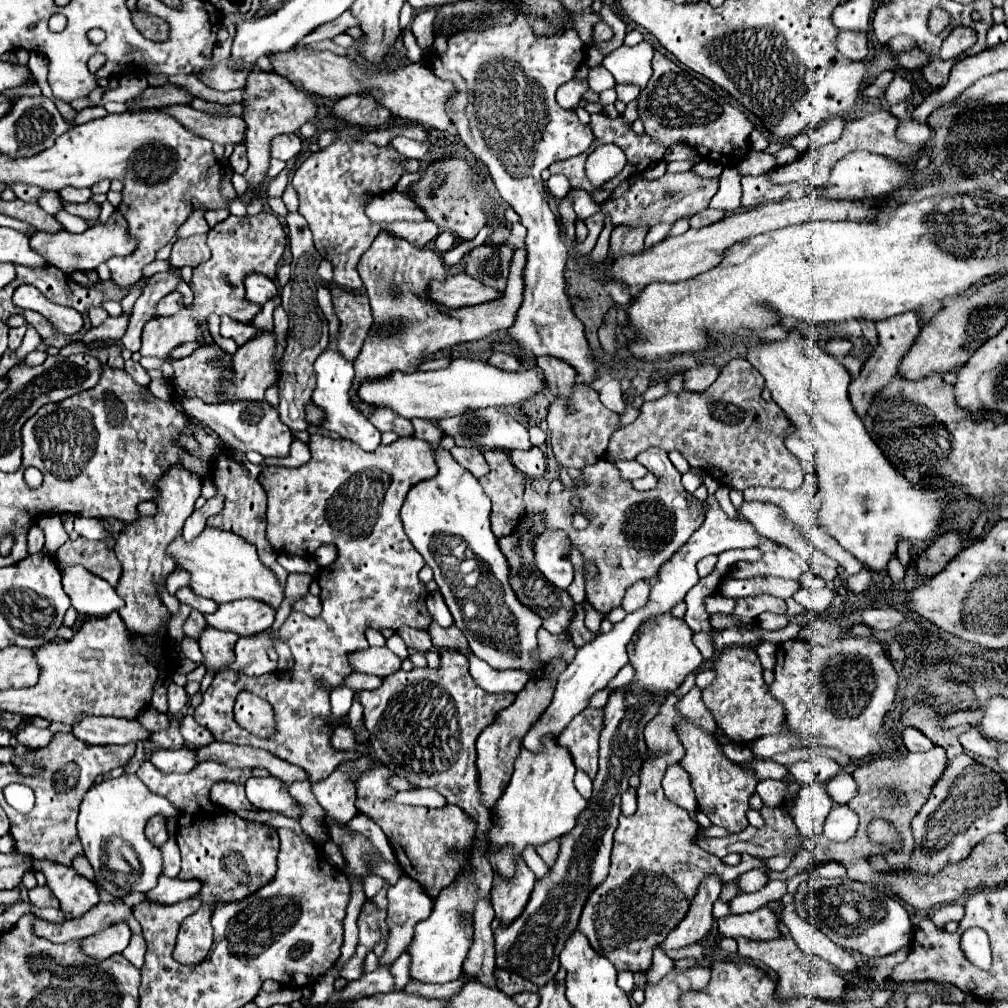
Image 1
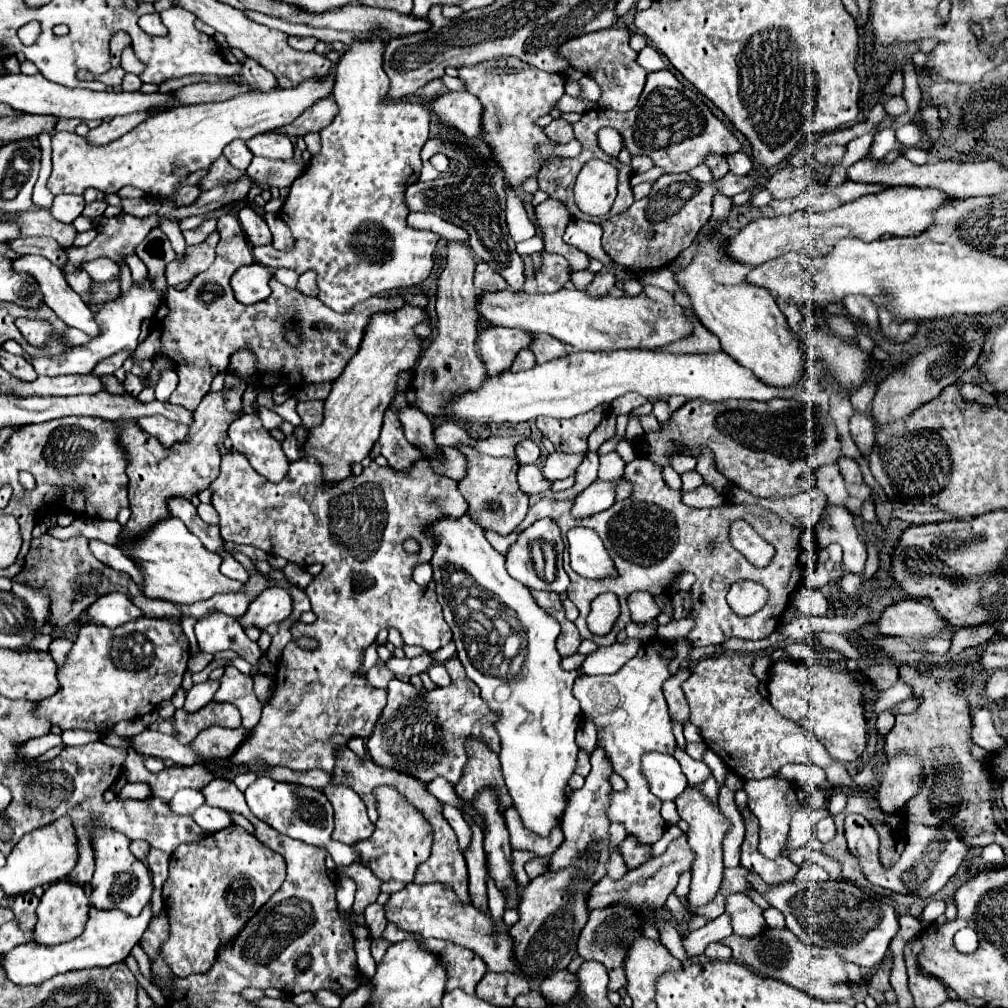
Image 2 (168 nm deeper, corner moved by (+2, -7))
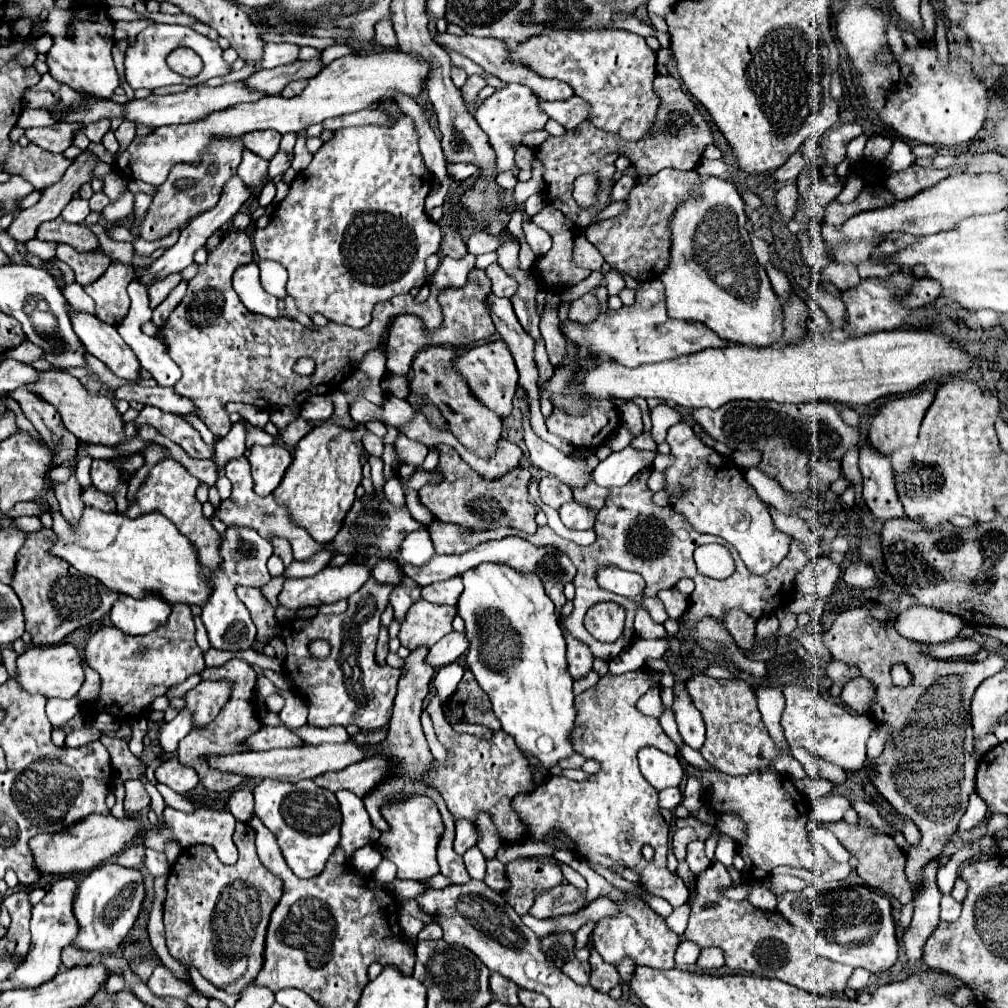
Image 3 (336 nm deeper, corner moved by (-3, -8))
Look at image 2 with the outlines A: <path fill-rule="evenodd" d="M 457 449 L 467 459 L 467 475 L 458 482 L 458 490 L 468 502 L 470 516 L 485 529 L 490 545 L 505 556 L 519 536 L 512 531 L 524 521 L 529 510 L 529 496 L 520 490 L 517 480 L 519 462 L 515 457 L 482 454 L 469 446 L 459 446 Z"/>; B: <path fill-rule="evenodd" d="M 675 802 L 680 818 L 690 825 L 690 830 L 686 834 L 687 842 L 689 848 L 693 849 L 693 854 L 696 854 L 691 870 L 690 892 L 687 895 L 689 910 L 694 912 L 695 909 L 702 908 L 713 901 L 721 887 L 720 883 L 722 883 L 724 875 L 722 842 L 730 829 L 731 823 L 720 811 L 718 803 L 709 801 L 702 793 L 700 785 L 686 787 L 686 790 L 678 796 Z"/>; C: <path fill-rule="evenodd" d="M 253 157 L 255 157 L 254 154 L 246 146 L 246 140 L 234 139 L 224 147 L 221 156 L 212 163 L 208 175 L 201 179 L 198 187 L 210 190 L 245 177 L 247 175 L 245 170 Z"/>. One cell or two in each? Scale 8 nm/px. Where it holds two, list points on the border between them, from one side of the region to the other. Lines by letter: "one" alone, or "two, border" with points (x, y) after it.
A: two, border (485, 530), (493, 530), (500, 535), (511, 533)
B: one
C: two, border (221, 156), (223, 155), (233, 166), (244, 170)

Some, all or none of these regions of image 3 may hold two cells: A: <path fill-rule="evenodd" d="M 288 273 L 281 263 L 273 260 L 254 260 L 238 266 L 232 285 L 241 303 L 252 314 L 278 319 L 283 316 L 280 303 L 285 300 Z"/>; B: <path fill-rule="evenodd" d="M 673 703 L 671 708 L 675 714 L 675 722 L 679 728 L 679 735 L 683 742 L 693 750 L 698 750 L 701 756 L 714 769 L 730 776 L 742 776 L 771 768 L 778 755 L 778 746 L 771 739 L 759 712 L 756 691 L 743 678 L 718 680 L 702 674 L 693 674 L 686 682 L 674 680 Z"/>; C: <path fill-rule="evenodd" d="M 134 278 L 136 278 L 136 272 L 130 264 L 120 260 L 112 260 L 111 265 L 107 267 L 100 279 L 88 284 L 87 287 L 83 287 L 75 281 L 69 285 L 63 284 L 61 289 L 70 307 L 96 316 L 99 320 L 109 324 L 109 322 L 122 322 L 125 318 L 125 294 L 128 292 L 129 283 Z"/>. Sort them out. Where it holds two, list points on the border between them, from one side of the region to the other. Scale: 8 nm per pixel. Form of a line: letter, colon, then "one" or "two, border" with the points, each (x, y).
A: two, border (257, 260), (260, 284), (280, 302)
B: two, border (686, 682), (686, 689), (694, 707), (701, 716), (705, 728), (705, 738), (700, 750)
C: two, border (84, 287), (84, 291), (93, 301), (96, 315)

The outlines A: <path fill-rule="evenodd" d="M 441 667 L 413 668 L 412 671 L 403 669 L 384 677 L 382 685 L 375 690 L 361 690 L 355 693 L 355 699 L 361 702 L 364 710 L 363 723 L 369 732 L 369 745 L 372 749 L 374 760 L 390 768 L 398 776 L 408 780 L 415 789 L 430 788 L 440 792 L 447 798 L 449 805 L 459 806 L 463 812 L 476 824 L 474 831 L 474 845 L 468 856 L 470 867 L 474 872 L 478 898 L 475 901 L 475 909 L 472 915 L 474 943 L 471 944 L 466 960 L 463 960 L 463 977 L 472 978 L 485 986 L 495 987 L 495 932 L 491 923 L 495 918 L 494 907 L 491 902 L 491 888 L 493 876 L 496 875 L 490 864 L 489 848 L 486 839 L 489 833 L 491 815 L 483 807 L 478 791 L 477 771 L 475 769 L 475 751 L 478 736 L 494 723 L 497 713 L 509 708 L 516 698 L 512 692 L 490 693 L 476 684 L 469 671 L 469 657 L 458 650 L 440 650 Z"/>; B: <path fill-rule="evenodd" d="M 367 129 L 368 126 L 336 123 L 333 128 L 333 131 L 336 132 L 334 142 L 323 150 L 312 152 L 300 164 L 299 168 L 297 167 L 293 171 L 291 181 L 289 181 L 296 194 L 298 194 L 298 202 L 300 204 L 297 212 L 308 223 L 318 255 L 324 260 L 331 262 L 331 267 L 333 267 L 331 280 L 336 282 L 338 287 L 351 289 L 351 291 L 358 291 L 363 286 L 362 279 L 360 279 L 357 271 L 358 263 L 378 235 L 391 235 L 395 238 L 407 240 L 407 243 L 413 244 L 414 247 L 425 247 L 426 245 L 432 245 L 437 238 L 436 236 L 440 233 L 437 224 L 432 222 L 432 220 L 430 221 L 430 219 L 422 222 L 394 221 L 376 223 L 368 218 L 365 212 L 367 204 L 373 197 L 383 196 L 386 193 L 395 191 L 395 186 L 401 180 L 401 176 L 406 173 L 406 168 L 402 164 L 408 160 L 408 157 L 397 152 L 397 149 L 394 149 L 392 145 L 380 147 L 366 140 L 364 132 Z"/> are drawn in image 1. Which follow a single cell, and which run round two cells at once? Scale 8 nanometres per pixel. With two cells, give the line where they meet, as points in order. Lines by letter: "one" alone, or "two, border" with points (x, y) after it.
A: one
B: one

